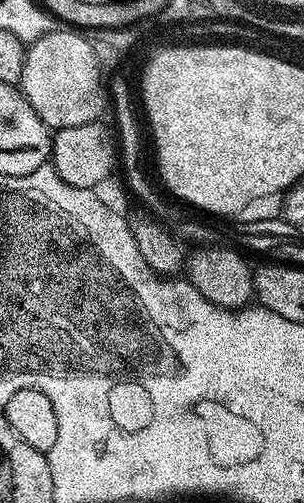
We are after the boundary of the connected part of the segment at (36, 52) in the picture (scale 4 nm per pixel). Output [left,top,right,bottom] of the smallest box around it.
[21,32,105,131]

